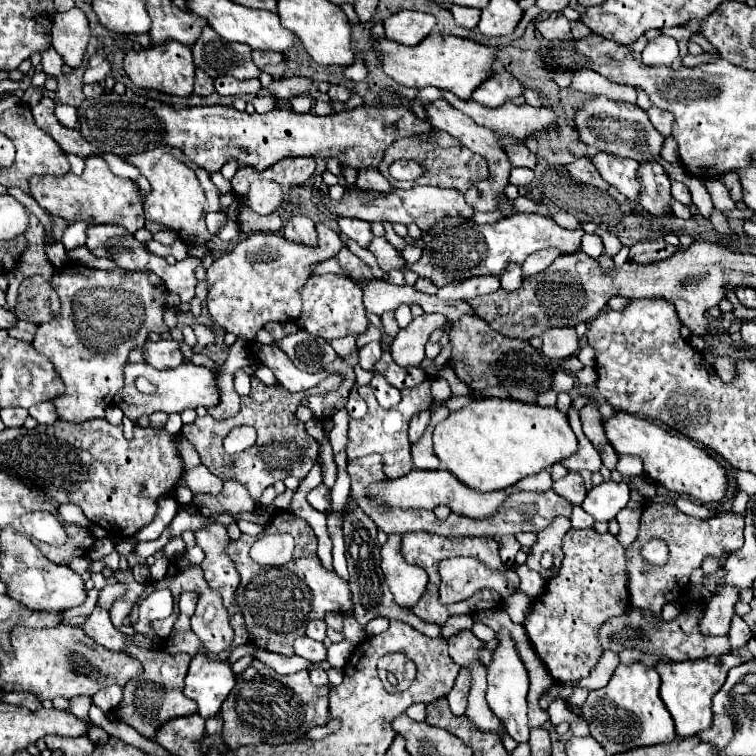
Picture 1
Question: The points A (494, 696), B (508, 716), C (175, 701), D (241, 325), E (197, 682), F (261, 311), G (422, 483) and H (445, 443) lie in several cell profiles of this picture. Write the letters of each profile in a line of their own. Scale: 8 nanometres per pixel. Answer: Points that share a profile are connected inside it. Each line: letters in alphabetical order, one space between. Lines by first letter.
A B
C
D F
E
G
H

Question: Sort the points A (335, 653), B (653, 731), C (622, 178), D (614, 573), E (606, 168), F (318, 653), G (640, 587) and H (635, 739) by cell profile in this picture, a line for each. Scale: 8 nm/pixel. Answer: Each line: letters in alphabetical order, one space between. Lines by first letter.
A
B H
C E
D
F
G

